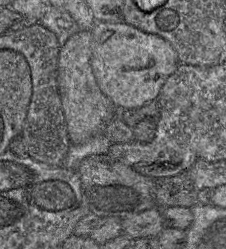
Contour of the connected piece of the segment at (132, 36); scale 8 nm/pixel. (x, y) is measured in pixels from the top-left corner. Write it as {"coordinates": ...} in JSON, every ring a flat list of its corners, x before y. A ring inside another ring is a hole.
{"coordinates":[[95,22,90,31,94,77,116,108,138,109,157,100,162,86,180,64,173,46,160,36,145,33,125,22]]}

